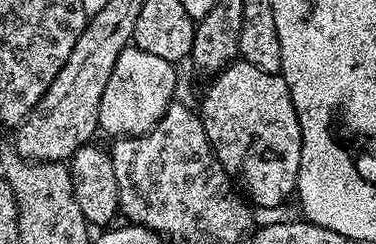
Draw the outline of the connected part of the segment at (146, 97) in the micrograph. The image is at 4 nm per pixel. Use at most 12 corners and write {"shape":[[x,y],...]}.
{"shape":[[133,45],[100,97],[110,137],[151,131],[175,98],[175,64]]}

